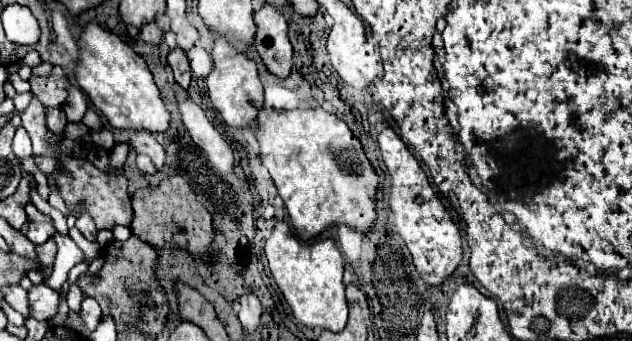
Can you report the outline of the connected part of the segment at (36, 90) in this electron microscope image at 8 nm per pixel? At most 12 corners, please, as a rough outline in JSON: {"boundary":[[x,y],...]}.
{"boundary":[[62,68],[48,78],[30,76],[32,94],[46,108],[66,100],[68,78]]}

